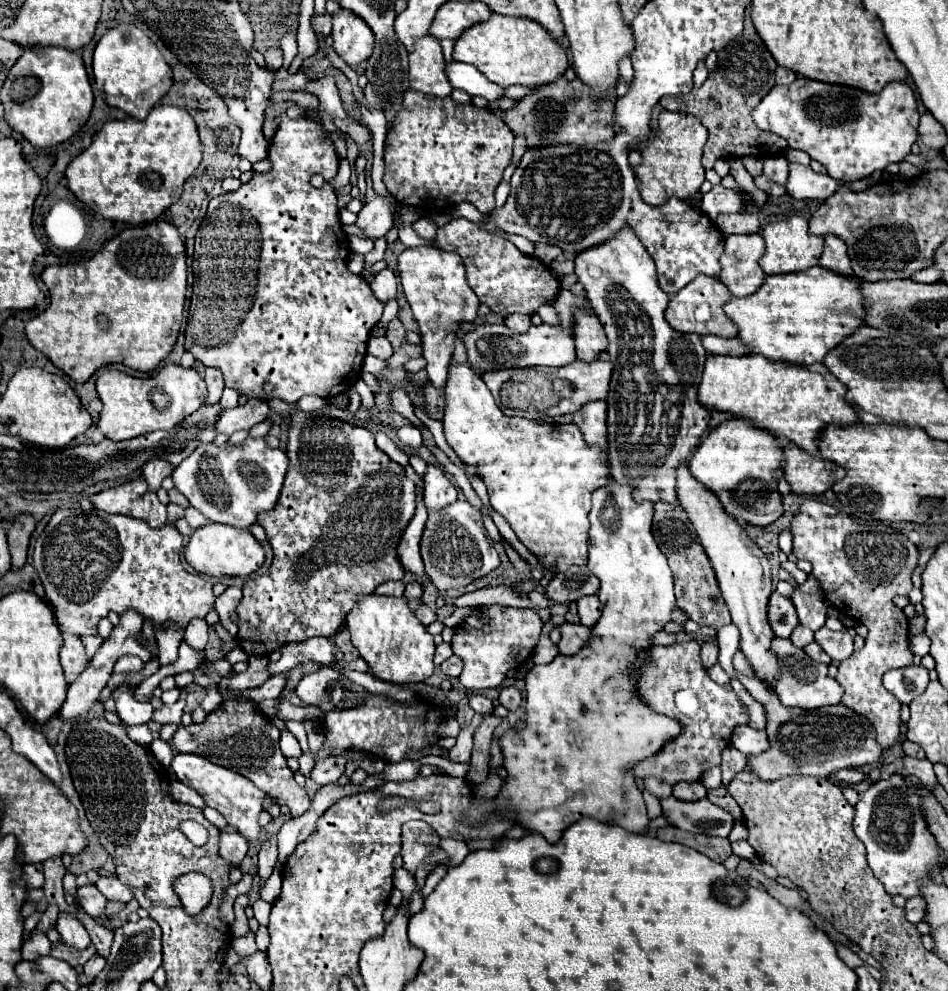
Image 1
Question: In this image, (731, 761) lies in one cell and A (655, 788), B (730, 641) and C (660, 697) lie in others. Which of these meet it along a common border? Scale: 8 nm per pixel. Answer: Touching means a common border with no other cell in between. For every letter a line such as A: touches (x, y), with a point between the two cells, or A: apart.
A: apart
B: apart
C: touches (721, 753)

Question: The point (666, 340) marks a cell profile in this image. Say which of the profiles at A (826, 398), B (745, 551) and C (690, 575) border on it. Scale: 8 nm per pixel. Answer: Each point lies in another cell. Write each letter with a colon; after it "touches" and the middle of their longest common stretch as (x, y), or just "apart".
A: touches (698, 385)
B: touches (676, 481)
C: touches (666, 502)

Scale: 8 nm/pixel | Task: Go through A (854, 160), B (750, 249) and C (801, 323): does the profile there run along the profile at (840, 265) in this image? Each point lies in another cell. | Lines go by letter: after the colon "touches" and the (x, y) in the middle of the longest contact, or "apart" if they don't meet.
A: apart
B: apart
C: touches (835, 272)

